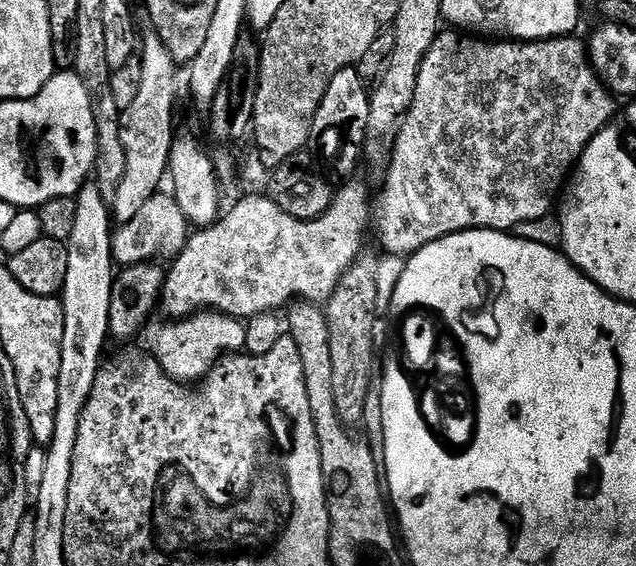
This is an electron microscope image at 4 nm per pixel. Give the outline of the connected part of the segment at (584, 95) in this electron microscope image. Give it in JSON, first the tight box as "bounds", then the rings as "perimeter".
{"bounds":[379,29,616,253],"perimeter":[[[455,29],[444,30],[437,36],[421,65],[415,96],[404,118],[403,127],[399,130],[399,138],[395,140],[395,150],[391,153],[389,170],[386,172],[387,184],[383,187],[383,216],[379,219],[379,231],[384,235],[390,252],[414,253],[426,243],[444,239],[446,235],[456,235],[459,231],[482,229],[511,233],[525,221],[537,221],[552,214],[575,164],[583,156],[583,150],[599,131],[614,120],[611,118],[615,115],[616,100],[591,67],[586,46],[577,40],[575,37],[564,37],[542,41],[488,41]]]}

